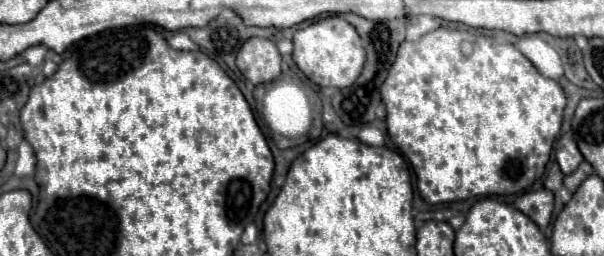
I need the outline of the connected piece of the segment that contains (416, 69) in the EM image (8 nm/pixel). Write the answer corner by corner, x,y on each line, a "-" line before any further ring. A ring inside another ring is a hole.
446,27
418,41
400,43
396,61
380,87
380,95
386,105
388,135
412,163
418,191
430,205
470,197
524,193
544,173
566,107
562,87
540,75
514,45

